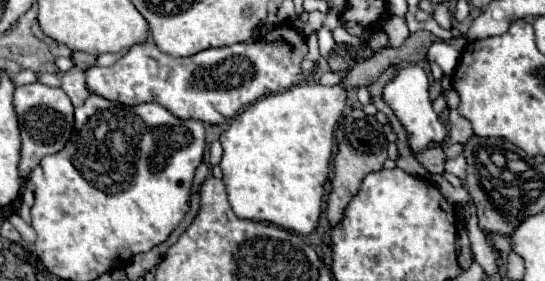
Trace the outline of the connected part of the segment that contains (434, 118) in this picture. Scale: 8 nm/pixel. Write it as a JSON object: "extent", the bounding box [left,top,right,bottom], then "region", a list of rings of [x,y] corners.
{"extent":[383,66,447,154],"region":[[[407,66],[403,68],[383,90],[383,100],[395,110],[397,118],[403,122],[407,134],[409,134],[409,144],[411,150],[417,154],[427,148],[429,142],[441,142],[447,138],[447,128],[441,124],[439,116],[435,114],[431,102],[429,102],[429,80],[423,68],[419,66]]]}

